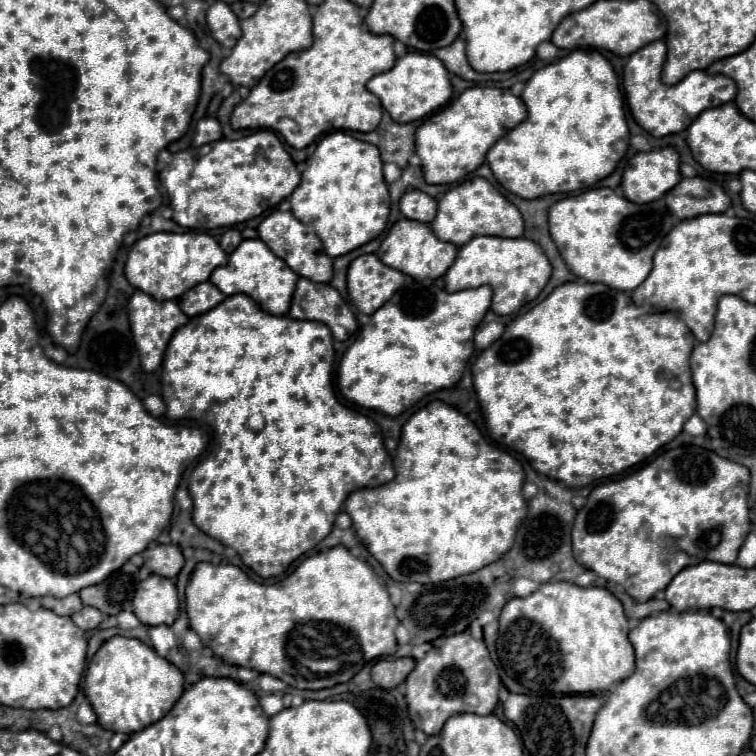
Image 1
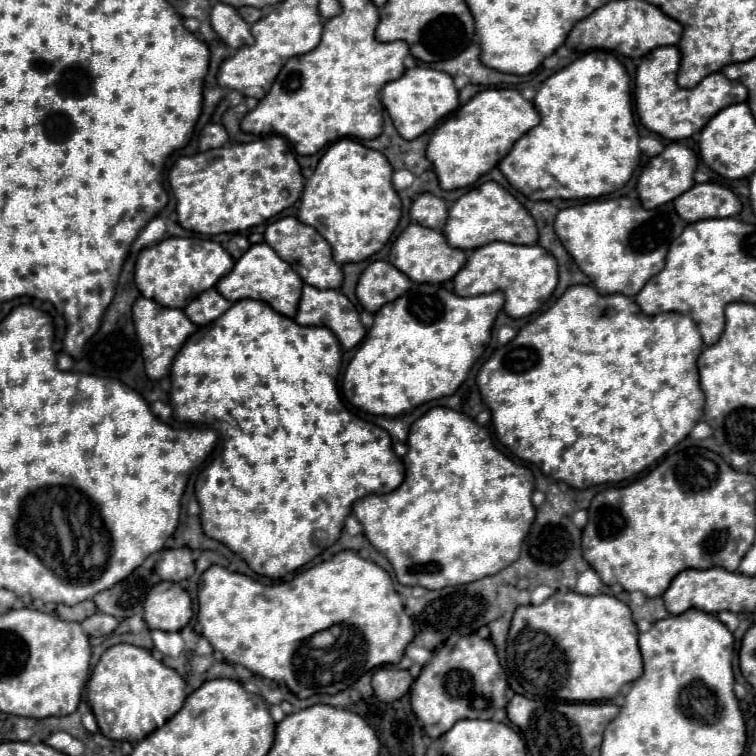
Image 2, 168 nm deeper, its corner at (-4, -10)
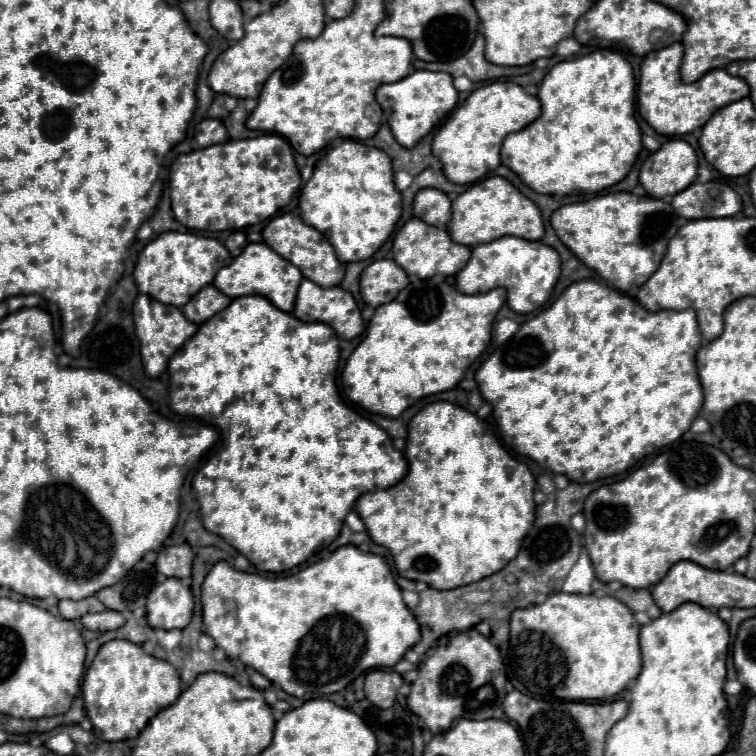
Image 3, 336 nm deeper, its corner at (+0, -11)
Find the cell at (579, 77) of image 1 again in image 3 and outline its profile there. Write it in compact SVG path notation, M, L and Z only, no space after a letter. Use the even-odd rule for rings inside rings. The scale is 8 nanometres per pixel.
M595 50L585 56L563 60L547 72L547 76L541 82L537 98L541 100L541 106L543 106L541 116L535 122L531 122L527 128L509 134L501 148L501 162L507 168L511 168L515 174L519 174L527 186L531 186L535 192L541 192L541 194L595 194L595 192L601 192L601 190L621 182L627 176L627 172L631 170L631 166L635 164L635 160L643 148L641 130L635 120L635 74L633 74L633 66L627 62L627 58L623 58L619 52L613 52L613 50Z

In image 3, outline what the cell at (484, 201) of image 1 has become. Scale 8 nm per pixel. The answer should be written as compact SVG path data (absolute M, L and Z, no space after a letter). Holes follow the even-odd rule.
M489 176L471 188L467 188L453 202L453 218L449 234L457 244L477 246L487 244L503 236L517 236L525 240L539 240L545 234L541 210L527 196L523 196L509 180L501 176Z

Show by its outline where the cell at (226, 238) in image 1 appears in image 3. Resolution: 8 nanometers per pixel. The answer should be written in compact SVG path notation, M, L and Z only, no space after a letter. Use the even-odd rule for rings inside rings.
M231 232L229 238L225 240L225 246L231 252L231 256L239 256L247 244L249 242L247 242L247 236L243 232Z

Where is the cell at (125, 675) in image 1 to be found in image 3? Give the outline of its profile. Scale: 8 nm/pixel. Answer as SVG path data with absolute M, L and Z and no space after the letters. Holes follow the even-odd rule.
M109 640L87 668L81 692L95 736L105 742L119 742L137 738L159 710L171 706L181 694L181 680L167 660L147 654L139 644Z

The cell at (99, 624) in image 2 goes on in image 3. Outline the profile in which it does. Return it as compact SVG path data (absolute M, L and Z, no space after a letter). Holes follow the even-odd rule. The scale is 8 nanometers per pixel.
M105 610L105 612L99 612L99 614L85 614L81 618L81 622L89 630L105 632L105 630L117 630L117 628L121 628L125 624L125 618L123 618L121 612Z

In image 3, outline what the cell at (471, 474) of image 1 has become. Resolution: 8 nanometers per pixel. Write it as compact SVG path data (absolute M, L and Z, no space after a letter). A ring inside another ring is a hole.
M433 402L427 408L423 408L419 414L415 414L409 422L409 446L407 446L407 458L409 458L409 474L395 486L385 488L385 490L375 490L375 492L367 492L363 494L357 504L355 504L355 512L361 516L361 520L367 526L369 536L391 550L393 558L395 558L395 566L399 570L399 574L403 578L409 580L421 580L427 582L431 588L437 590L451 590L451 588L459 588L459 586L467 586L473 584L485 576L491 576L499 570L503 570L519 552L521 548L521 540L525 538L525 534L529 532L529 528L533 526L533 516L535 516L535 502L533 502L533 490L535 490L535 478L531 474L531 470L527 468L527 464L515 460L501 444L499 436L495 434L495 430L491 430L483 420L479 420L475 414L471 414L469 410L455 406L451 402Z

